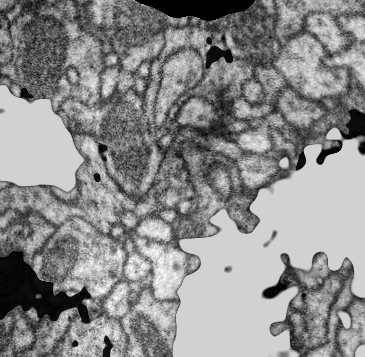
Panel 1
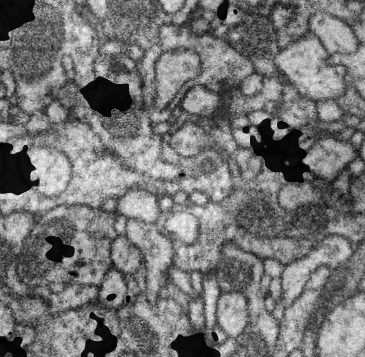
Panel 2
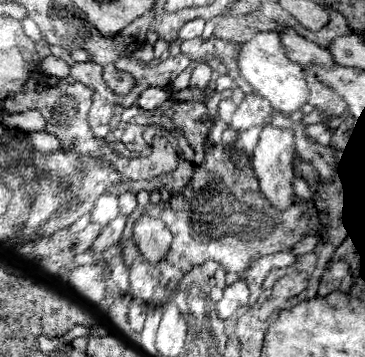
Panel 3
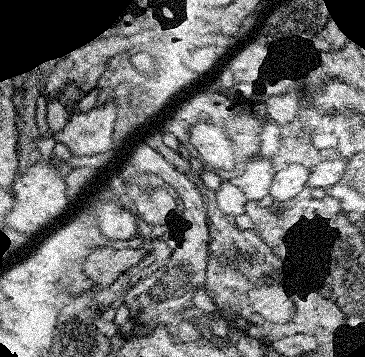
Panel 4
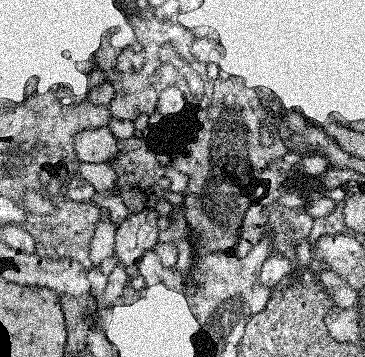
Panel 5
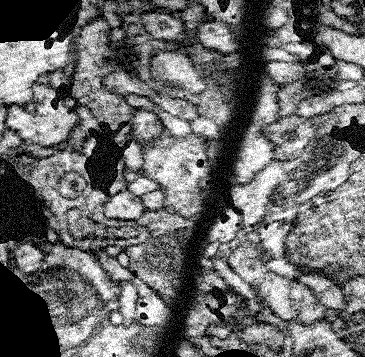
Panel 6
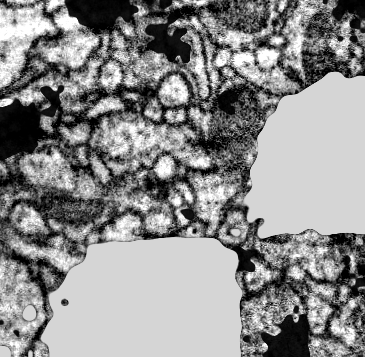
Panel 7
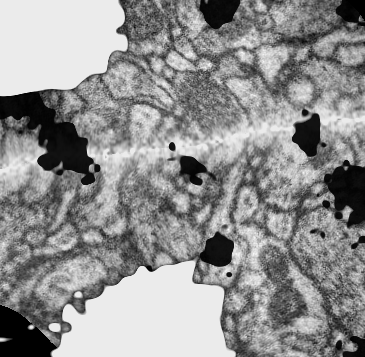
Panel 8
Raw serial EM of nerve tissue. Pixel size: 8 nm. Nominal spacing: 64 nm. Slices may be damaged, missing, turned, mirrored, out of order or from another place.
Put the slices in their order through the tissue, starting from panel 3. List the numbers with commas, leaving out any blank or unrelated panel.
3, 4, 2, 1, 8, 7, 6, 5

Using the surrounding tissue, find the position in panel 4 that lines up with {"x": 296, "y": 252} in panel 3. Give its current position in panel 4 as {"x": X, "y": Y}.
{"x": 144, "y": 62}

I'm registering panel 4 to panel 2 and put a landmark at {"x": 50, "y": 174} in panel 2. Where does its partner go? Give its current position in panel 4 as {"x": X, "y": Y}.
{"x": 273, "y": 289}

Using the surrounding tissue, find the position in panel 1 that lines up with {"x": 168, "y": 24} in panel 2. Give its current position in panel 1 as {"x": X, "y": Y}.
{"x": 172, "y": 27}

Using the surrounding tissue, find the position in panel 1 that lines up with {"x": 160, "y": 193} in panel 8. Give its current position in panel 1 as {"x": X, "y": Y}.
{"x": 202, "y": 196}

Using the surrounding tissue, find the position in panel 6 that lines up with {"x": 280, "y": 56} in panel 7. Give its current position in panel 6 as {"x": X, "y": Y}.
{"x": 129, "y": 312}

